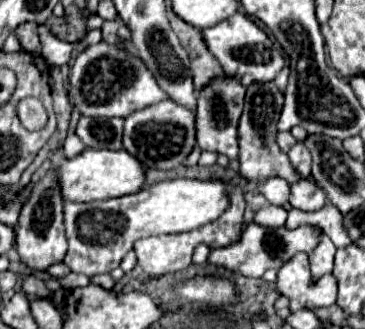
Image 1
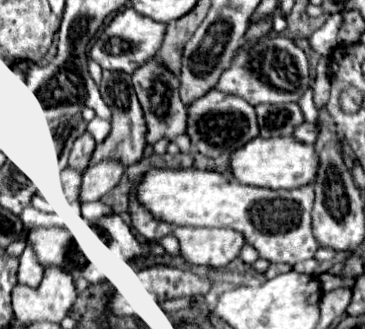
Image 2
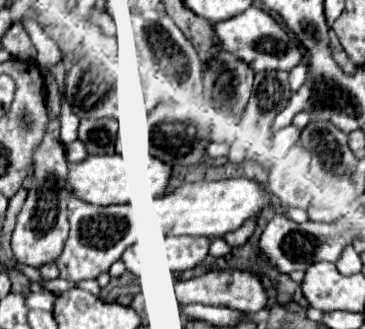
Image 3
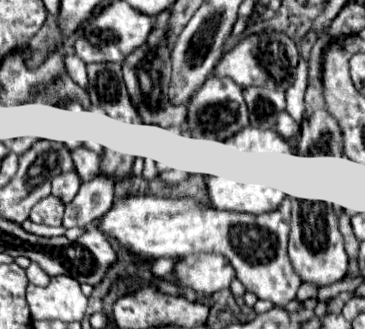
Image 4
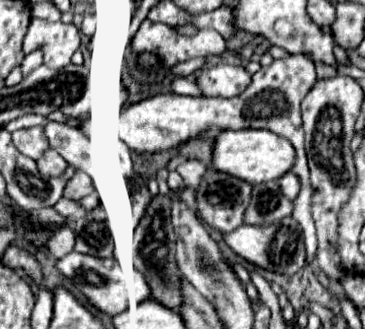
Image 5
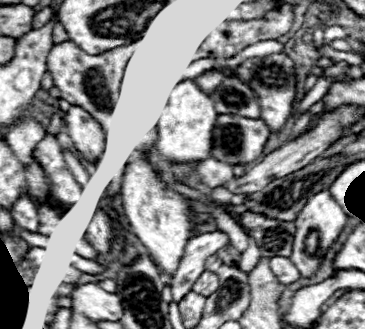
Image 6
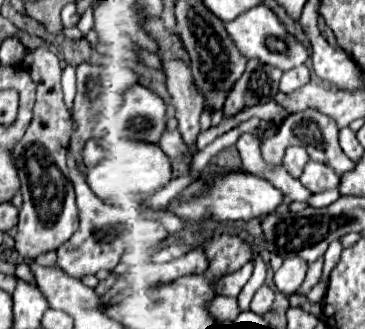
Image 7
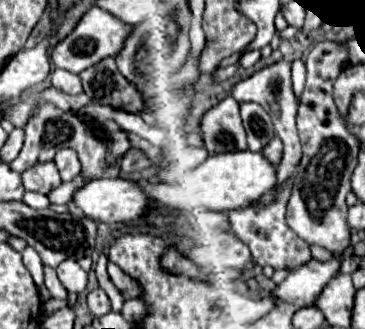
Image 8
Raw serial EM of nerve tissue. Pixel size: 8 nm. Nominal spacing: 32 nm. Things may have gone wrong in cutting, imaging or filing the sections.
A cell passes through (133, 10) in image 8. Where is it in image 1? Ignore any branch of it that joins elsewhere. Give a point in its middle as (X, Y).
(211, 1)

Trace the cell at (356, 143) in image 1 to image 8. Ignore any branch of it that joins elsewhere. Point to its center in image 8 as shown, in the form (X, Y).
(13, 143)

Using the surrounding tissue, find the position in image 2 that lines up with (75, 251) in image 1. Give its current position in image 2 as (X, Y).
(304, 239)

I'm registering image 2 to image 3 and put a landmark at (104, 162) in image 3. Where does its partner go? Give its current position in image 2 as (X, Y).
(273, 144)

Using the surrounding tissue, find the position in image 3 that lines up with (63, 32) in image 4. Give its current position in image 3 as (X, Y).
(317, 43)

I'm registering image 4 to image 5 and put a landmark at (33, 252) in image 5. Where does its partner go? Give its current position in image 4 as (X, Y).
(47, 59)

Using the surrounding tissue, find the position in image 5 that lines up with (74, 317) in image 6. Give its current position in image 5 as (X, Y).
(51, 24)

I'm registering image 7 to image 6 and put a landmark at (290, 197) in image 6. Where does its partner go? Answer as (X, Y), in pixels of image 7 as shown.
(220, 65)

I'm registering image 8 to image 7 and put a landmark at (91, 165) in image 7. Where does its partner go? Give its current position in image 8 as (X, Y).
(276, 162)

